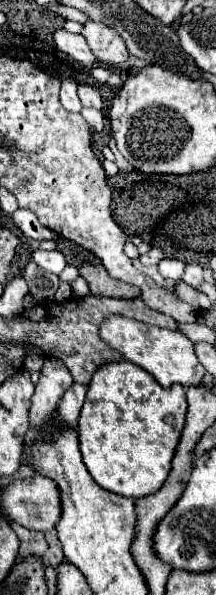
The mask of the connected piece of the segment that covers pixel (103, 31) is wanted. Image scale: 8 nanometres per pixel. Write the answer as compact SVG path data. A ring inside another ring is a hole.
M87 20L83 24L81 36L87 40L95 58L103 64L119 66L129 58L129 52L127 52L127 46L125 46L123 38L119 36L117 30L113 30L109 26Z

